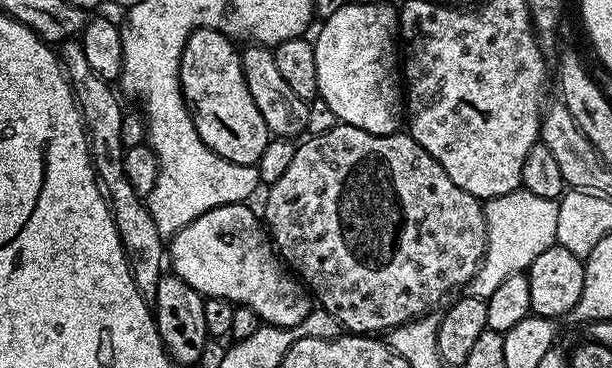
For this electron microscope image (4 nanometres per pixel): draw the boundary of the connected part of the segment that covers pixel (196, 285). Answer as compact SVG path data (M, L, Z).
M242 202L207 210L207 214L195 218L195 222L183 226L183 230L176 232L167 244L167 260L171 265L172 275L183 278L187 286L191 286L206 298L214 296L229 300L234 306L255 310L255 314L259 314L265 324L274 324L276 328L290 328L303 322L303 318L307 318L307 314L315 307L314 301L310 293L287 271L258 213L256 216L249 206L248 203Z

